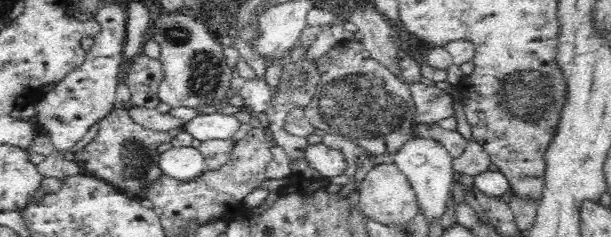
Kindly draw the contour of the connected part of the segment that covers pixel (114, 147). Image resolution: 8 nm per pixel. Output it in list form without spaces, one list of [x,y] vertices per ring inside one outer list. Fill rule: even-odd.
[[[125,108],[113,109],[100,123],[98,134],[94,136],[82,150],[74,152],[74,161],[82,162],[92,174],[100,180],[105,180],[116,190],[132,199],[141,199],[148,187],[162,176],[162,169],[158,168],[158,144],[171,142],[182,128],[172,128],[168,132],[156,132],[154,129],[144,128],[136,124]]]

